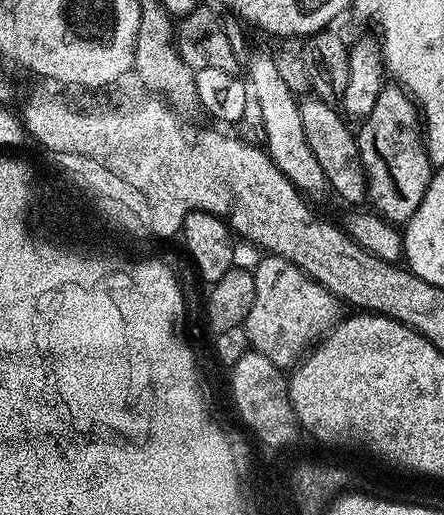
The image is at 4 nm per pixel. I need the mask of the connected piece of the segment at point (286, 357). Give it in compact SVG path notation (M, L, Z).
M263 256L253 273L253 308L249 308L245 323L250 349L268 357L280 368L294 367L316 343L335 330L341 318L341 303L323 285L297 268L297 264L284 258Z

